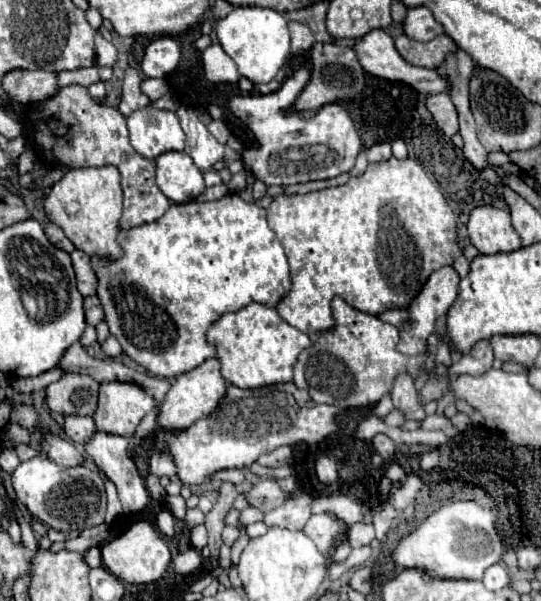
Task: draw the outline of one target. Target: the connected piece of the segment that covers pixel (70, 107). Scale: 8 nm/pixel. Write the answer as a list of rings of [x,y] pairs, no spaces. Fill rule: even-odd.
[[[67,87],[43,103],[43,109],[27,107],[29,141],[45,161],[57,161],[59,165],[73,167],[103,167],[115,165],[121,171],[123,185],[123,215],[119,221],[121,229],[151,223],[159,219],[171,201],[159,191],[155,183],[155,161],[141,157],[129,143],[125,117],[103,103],[95,103],[85,87]]]

